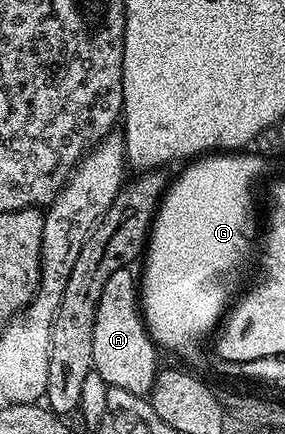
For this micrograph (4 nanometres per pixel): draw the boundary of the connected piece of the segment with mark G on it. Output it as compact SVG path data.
M231 150L229 152L218 152L217 154L206 154L193 162L187 163L186 168L178 177L173 177L172 183L167 187L159 205L158 212L154 215L154 223L150 226L148 243L144 249L144 261L146 269L140 272L140 307L142 319L146 321L146 328L150 337L154 339L163 349L183 348L186 352L194 352L201 340L206 340L219 327L224 313L227 311L230 300L230 287L234 284L234 271L246 260L250 252L250 227L254 224L254 187L258 179L266 172L267 157L258 155L253 150Z

